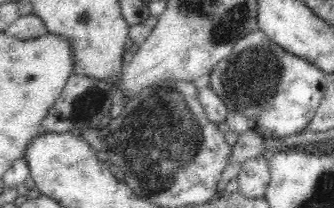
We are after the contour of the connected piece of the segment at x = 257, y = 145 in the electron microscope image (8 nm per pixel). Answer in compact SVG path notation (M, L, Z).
M248 129L238 134L237 141L232 148L229 164L222 171L220 181L216 185L220 191L225 190L225 186L230 179L237 178L237 173L243 163L263 153L263 137L258 135L254 129Z

